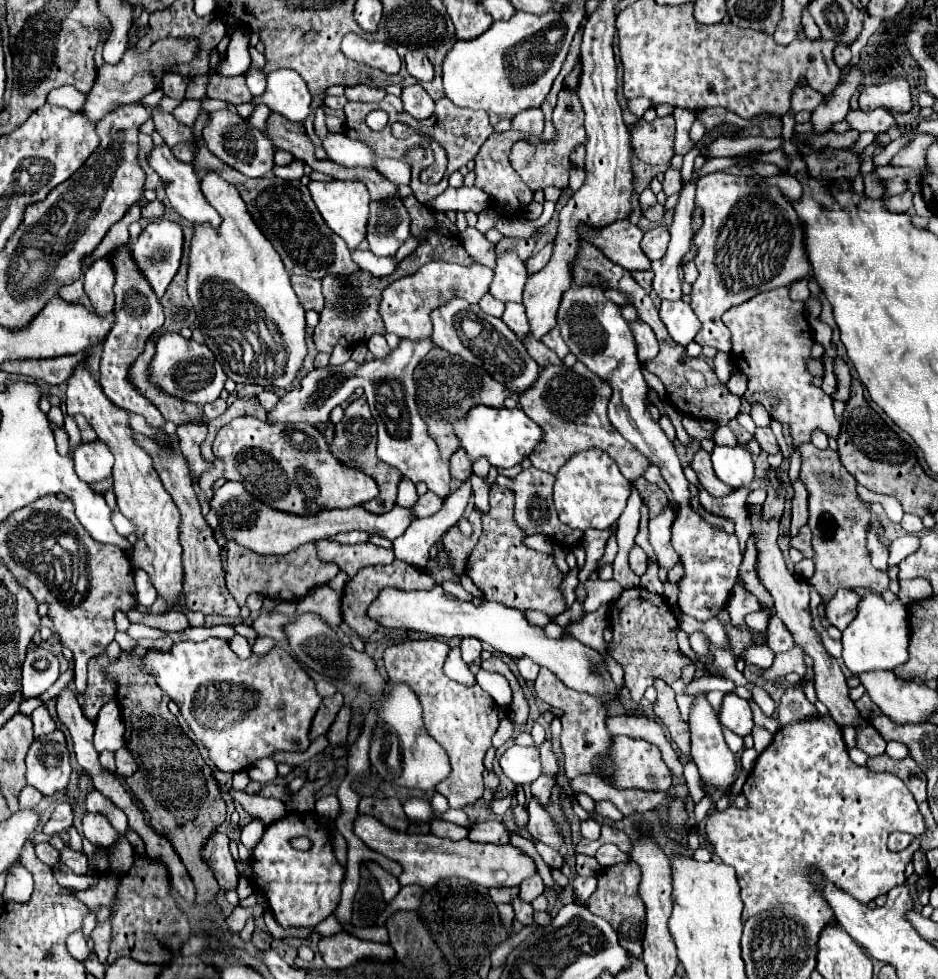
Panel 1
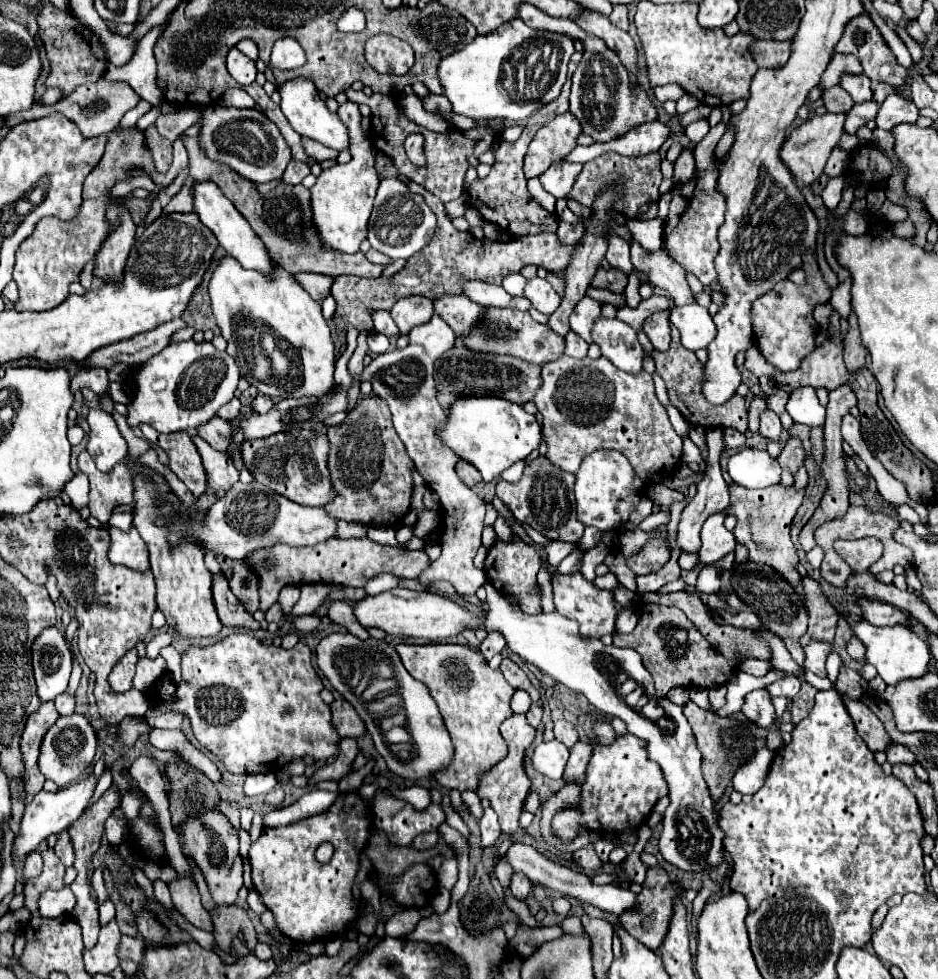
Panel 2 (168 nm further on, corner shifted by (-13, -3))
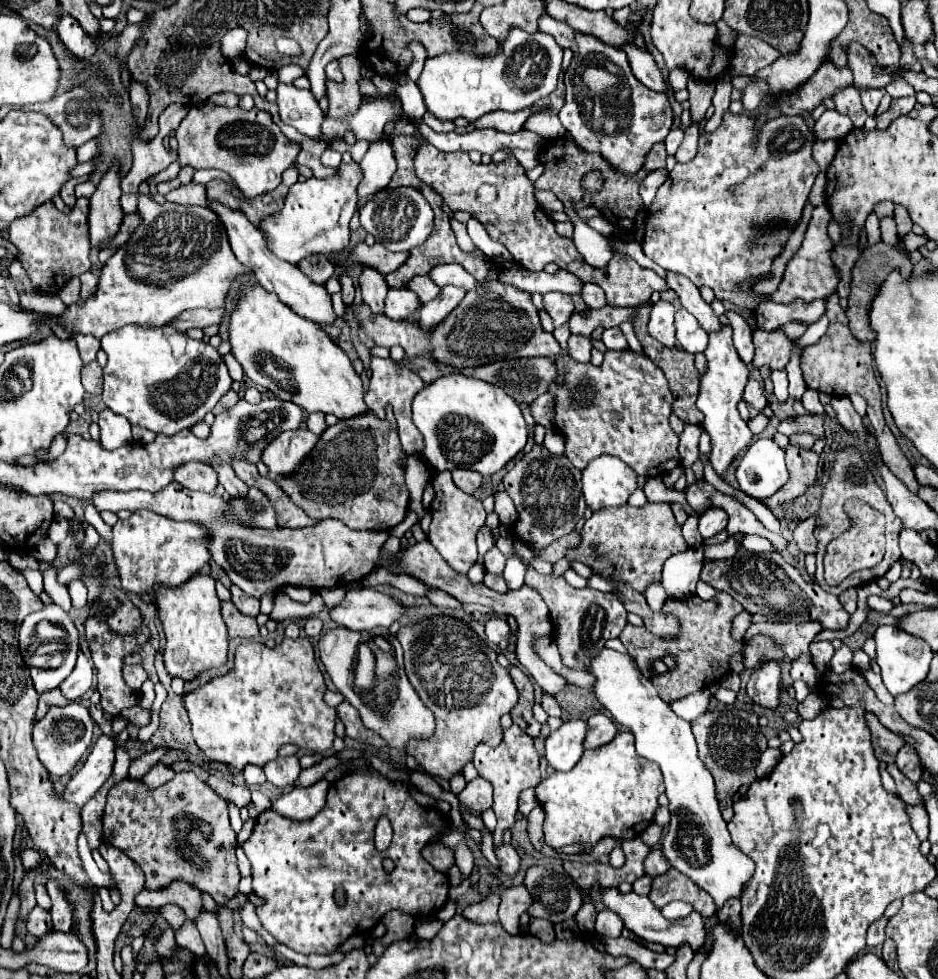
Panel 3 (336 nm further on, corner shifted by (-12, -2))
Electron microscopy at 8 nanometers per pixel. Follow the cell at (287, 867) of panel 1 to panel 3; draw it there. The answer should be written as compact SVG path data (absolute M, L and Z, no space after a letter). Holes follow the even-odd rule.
M360 767L360 769L354 769L354 771L350 771L350 773L346 773L346 775L342 775L338 781L334 781L332 783L332 787L328 789L328 799L326 799L326 807L316 815L316 817L312 817L312 819L308 819L308 821L296 821L296 819L288 819L288 817L282 817L280 813L276 813L276 811L272 811L272 809L268 809L268 811L264 811L264 813L260 813L258 815L258 819L256 819L256 827L254 827L254 831L252 831L252 835L250 835L250 839L244 843L244 851L246 851L246 857L252 861L252 891L256 893L256 897L260 897L260 907L256 907L256 915L258 915L258 919L260 919L260 923L262 923L262 927L278 941L278 943L284 943L286 947L290 947L290 949L294 949L296 953L304 953L304 955L310 955L310 953L318 953L318 955L332 955L350 935L354 935L354 933L364 933L364 931L370 931L372 927L376 927L378 923L380 923L380 919L388 913L388 911L392 911L392 909L398 909L398 911L404 911L404 913L408 913L408 915L412 915L412 917L424 917L424 915L432 915L432 913L436 913L446 901L448 901L448 889L450 889L450 881L448 881L448 875L446 873L440 873L440 871L436 871L424 857L422 857L422 849L432 841L432 839L436 839L438 835L442 835L442 833L448 833L452 829L452 825L450 825L450 819L448 819L448 815L442 815L442 811L438 811L436 807L422 807L422 805L418 805L416 801L414 801L414 797L410 795L410 791L408 791L408 785L406 783L402 783L402 781L390 781L390 779L386 779L386 777L382 777L376 769L372 769L372 767ZM380 817L388 817L390 819L390 823L392 823L392 829L394 829L394 839L392 839L392 845L386 849L386 851L378 851L376 847L374 847L374 827L376 827L376 821L380 819ZM386 857L390 857L394 863L396 863L396 869L392 871L392 873L386 873L384 869L382 869L382 861L386 859ZM338 889L342 889L344 891L344 905L338 905L336 903L336 897L334 897L334 893L338 891Z

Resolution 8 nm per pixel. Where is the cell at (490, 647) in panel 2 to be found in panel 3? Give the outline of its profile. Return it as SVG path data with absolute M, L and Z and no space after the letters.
M492 617L486 623L486 637L490 643L502 643L508 633L510 633L510 625L504 617Z

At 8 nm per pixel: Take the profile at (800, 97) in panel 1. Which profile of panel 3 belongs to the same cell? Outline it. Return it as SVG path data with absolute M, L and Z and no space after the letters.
M846 87L846 89L838 91L836 97L834 97L834 103L836 103L836 111L838 113L848 115L854 121L854 127L864 127L864 121L868 119L868 113L862 107L858 89Z

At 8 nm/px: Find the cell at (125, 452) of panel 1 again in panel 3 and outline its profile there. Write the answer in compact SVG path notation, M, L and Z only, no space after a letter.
M192 577L192 581L180 589L160 589L156 605L166 633L166 645L162 651L164 665L172 677L192 681L206 669L226 665L228 631L220 615L220 599L216 597L212 577Z

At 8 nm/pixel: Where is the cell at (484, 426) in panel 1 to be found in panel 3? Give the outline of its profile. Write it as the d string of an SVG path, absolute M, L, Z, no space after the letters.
M450 373L424 385L412 401L412 421L424 437L422 461L436 473L454 467L494 475L514 459L528 441L528 425L518 403L502 387L476 377Z

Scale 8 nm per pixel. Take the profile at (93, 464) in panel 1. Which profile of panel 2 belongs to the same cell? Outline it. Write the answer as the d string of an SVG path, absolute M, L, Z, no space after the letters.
M89 410L87 422L91 428L91 438L87 444L87 452L95 460L101 472L111 472L117 462L121 462L127 454L127 442L119 434L115 420L111 414L103 410Z

